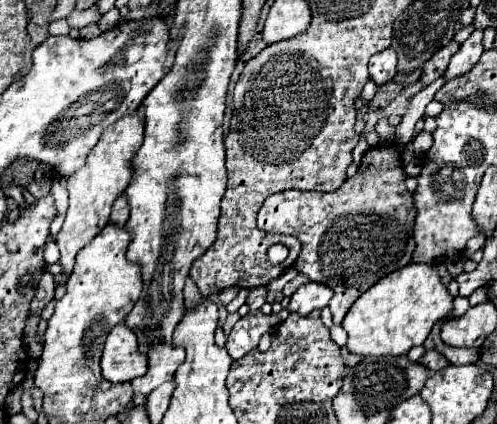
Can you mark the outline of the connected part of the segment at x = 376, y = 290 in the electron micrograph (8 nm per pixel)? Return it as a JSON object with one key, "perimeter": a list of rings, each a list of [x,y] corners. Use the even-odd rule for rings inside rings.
{"perimeter":[[[410,263],[386,277],[382,277],[376,285],[364,291],[362,297],[354,301],[350,311],[346,313],[342,327],[348,333],[348,351],[356,355],[406,355],[412,347],[422,345],[430,335],[436,321],[448,317],[452,311],[452,295],[446,285],[442,285],[438,271],[426,263]]]}

